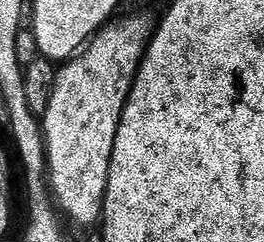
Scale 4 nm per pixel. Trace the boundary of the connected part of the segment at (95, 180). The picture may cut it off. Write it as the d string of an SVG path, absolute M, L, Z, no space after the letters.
M118 17L108 20L91 37L82 52L71 57L56 72L47 110L41 116L43 139L47 147L49 189L58 208L66 216L68 213L75 221L98 222L100 220L117 127L127 96L131 94L131 85L139 73L139 63L143 60L149 44L149 28L147 29L146 23L141 18Z

